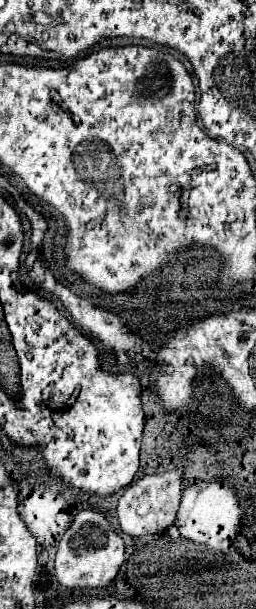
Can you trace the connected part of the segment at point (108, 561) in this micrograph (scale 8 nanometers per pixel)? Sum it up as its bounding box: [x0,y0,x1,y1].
[55,509,125,587]

